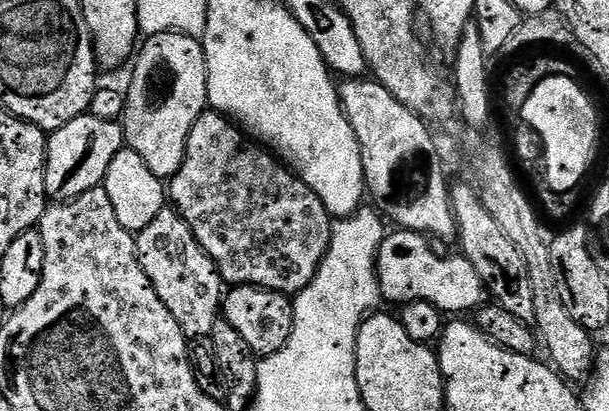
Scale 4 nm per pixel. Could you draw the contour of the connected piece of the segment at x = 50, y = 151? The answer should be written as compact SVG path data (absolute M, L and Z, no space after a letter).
M83 115L72 119L64 127L53 130L46 142L46 195L51 202L61 203L71 201L84 191L92 191L99 188L105 182L106 172L112 163L112 159L124 147L124 129L118 121L105 121L89 115Z

